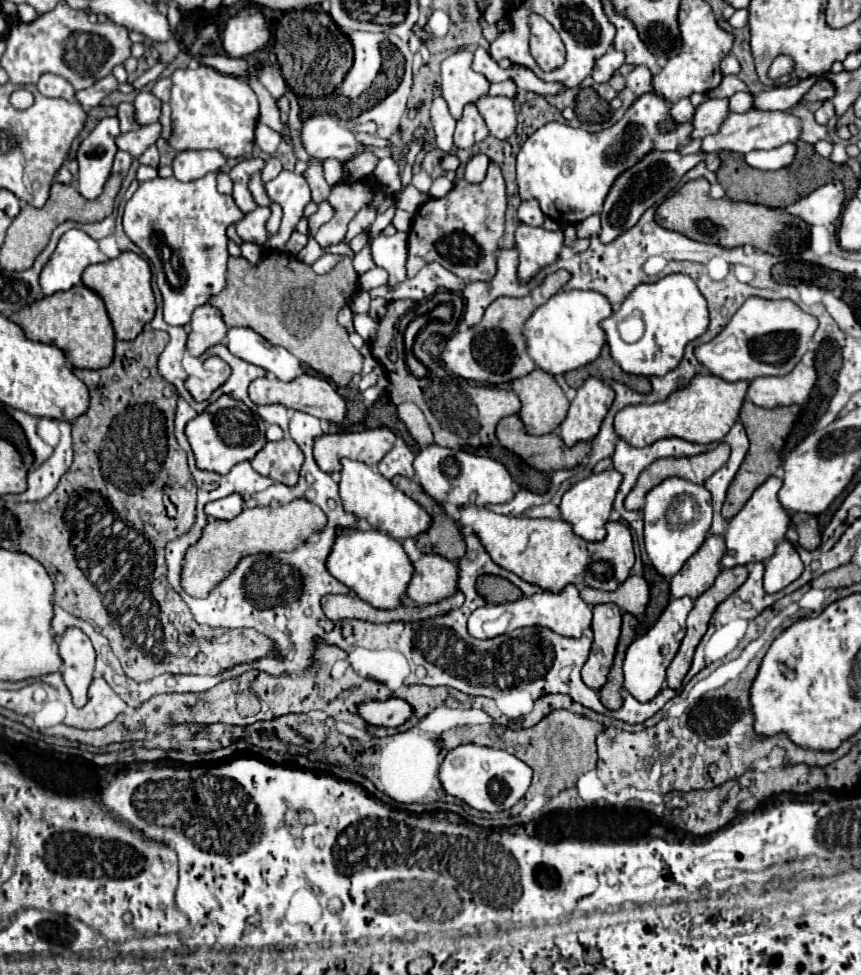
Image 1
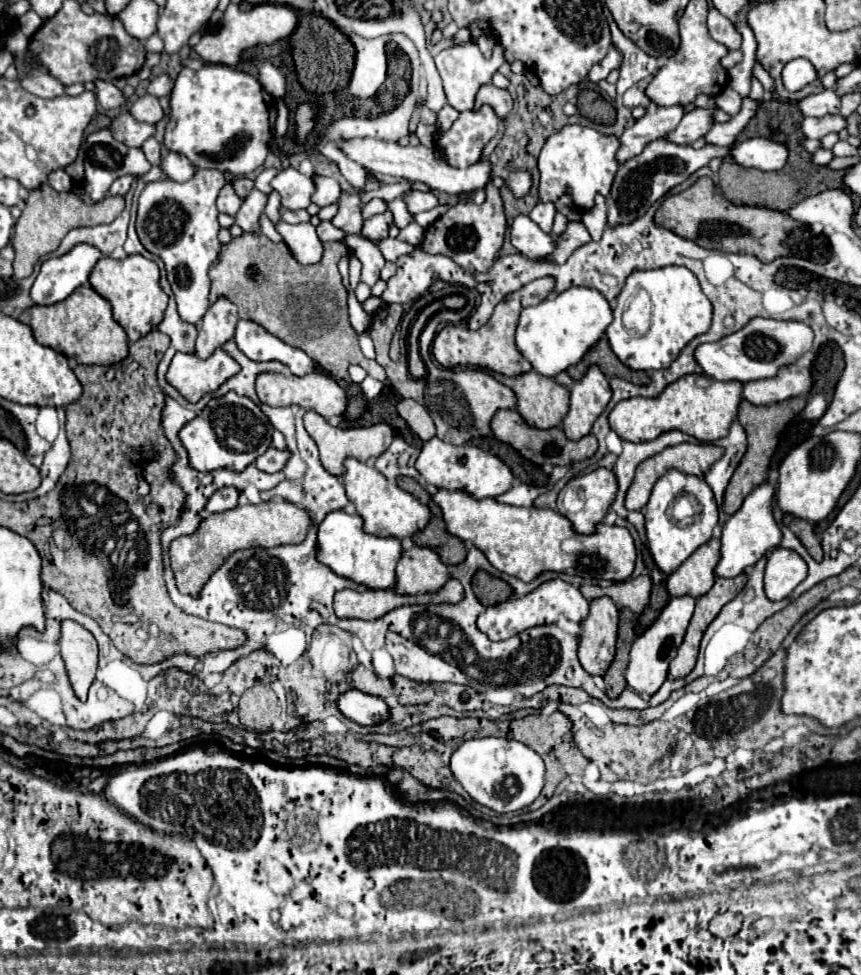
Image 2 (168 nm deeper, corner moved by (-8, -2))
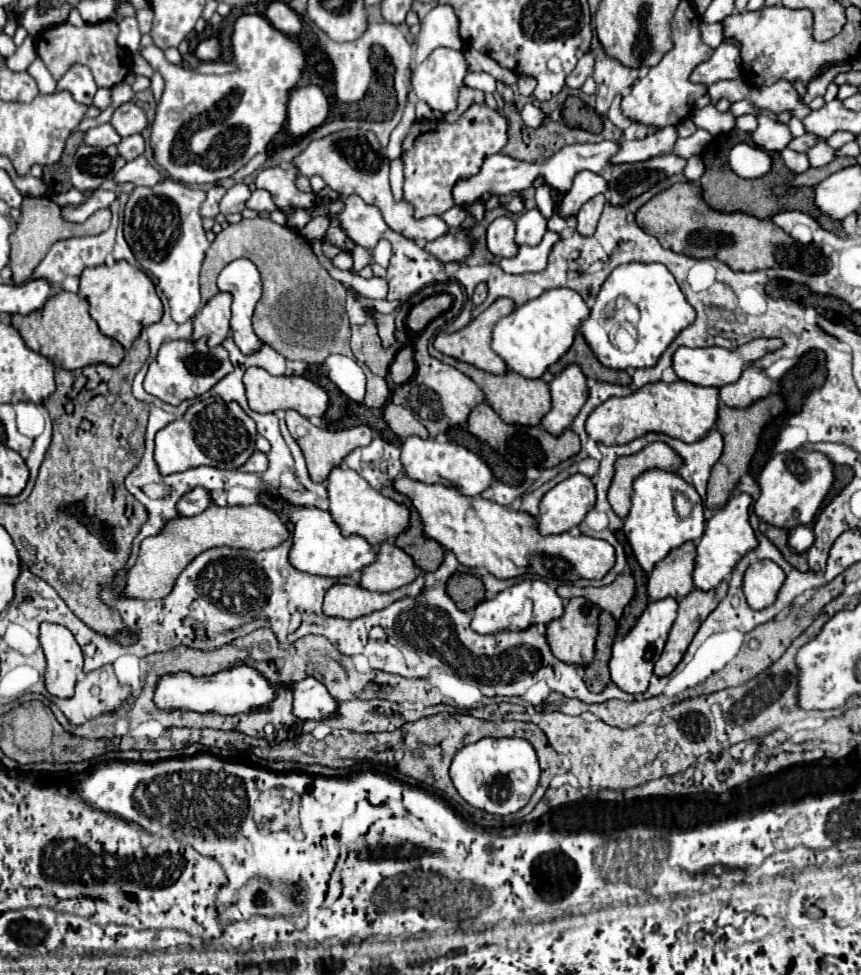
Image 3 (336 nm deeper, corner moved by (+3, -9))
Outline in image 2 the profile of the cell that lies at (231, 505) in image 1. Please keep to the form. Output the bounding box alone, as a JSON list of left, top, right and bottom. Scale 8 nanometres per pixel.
[205,488,239,514]

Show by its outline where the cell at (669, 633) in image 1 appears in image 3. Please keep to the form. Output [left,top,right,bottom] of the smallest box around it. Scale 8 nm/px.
[610,599,678,693]

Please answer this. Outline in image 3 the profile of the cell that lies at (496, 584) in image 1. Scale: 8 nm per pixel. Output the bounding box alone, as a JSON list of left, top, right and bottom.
[446,573,486,611]

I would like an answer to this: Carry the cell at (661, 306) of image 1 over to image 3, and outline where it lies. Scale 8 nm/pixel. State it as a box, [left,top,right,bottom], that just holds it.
[580,263,694,371]

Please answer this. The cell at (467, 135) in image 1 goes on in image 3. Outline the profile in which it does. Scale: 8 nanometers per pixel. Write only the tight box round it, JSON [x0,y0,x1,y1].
[402,105,506,217]

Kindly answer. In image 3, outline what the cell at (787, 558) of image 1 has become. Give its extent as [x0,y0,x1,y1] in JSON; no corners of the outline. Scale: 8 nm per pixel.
[744,559,786,609]

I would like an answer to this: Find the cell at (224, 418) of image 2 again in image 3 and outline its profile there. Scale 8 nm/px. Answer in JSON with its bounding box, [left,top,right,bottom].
[156,395,258,475]

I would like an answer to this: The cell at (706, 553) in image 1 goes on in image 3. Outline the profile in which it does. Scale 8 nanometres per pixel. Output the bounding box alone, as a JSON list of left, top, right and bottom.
[648,541,696,601]

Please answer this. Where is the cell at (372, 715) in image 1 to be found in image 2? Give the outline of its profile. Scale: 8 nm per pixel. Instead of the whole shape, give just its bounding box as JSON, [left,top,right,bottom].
[337,690,389,726]

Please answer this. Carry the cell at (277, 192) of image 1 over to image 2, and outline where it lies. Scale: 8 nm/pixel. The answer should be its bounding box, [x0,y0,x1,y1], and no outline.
[271,166,315,210]

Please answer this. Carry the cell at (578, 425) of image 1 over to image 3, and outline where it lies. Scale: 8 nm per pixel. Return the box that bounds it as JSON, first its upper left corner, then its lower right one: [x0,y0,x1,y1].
[542,365,588,435]

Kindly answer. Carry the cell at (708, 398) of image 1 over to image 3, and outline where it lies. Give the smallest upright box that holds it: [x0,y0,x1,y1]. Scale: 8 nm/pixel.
[586,381,718,445]

